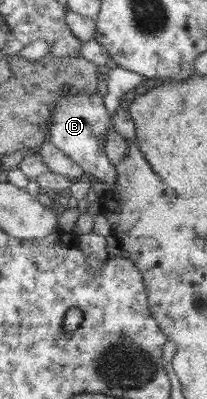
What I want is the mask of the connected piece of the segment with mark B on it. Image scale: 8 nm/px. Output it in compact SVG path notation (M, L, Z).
M68 93L60 100L54 112L53 123L47 141L54 143L60 151L76 161L86 174L108 186L115 184L119 177L117 166L110 162L106 154L107 135L113 129L113 118L110 118L101 93Z

